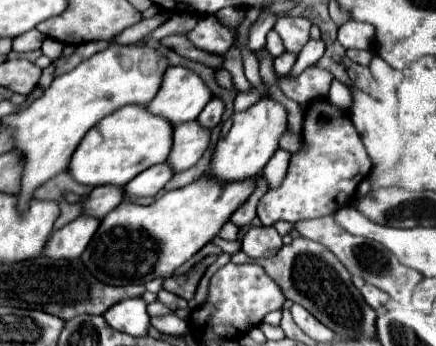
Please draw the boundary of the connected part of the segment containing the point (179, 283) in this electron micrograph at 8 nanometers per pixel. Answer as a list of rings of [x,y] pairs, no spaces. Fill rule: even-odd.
[[[209,255],[203,261],[199,261],[191,271],[187,271],[187,273],[183,273],[179,277],[167,277],[163,281],[163,289],[167,289],[167,291],[171,291],[171,293],[175,293],[175,295],[179,295],[179,297],[183,297],[187,301],[191,301],[193,295],[195,295],[195,289],[197,289],[199,281],[201,281],[201,277],[203,277],[203,273],[207,271],[207,267],[215,259],[217,259],[215,255]]]

